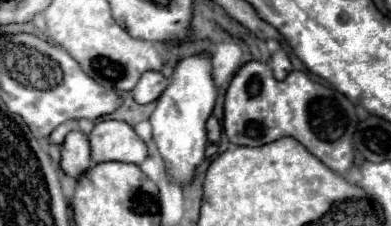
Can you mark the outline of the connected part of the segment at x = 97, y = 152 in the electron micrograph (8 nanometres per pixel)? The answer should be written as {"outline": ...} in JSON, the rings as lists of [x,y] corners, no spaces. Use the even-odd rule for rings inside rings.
{"outline":[[[101,120],[89,134],[93,162],[135,162],[141,164],[147,158],[147,144],[137,132],[119,120]]]}

